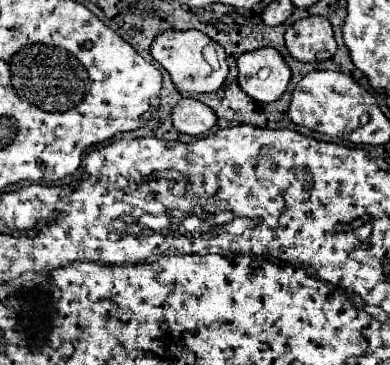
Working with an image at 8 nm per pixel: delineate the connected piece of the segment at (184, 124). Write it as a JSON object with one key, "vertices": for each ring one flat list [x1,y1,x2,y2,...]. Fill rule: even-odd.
{"vertices":[[179,99,171,119,175,129,185,135,201,135,217,123,215,111,197,99]]}

